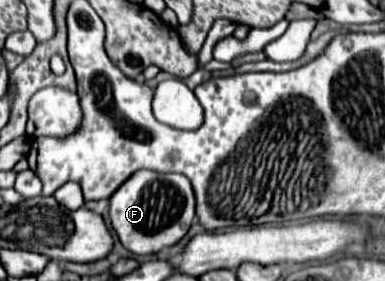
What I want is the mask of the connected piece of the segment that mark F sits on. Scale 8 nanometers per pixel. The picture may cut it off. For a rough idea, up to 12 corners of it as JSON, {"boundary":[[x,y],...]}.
{"boundary":[[140,169],[110,197],[126,249],[176,245],[194,219],[184,175]]}

